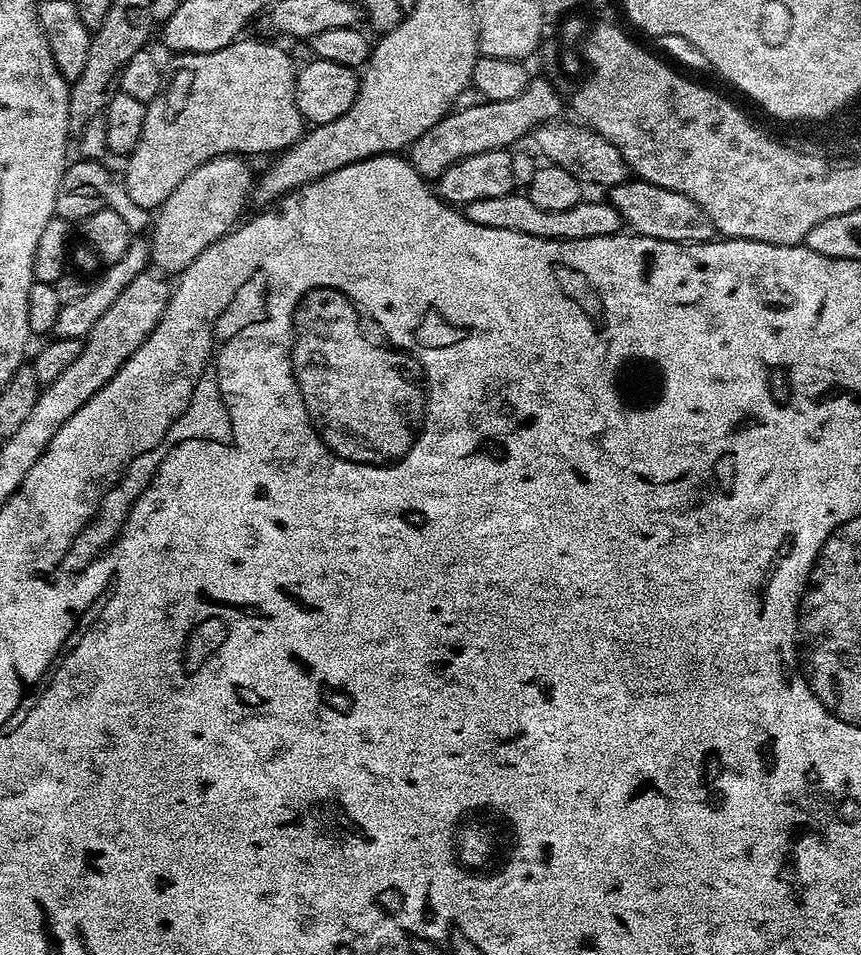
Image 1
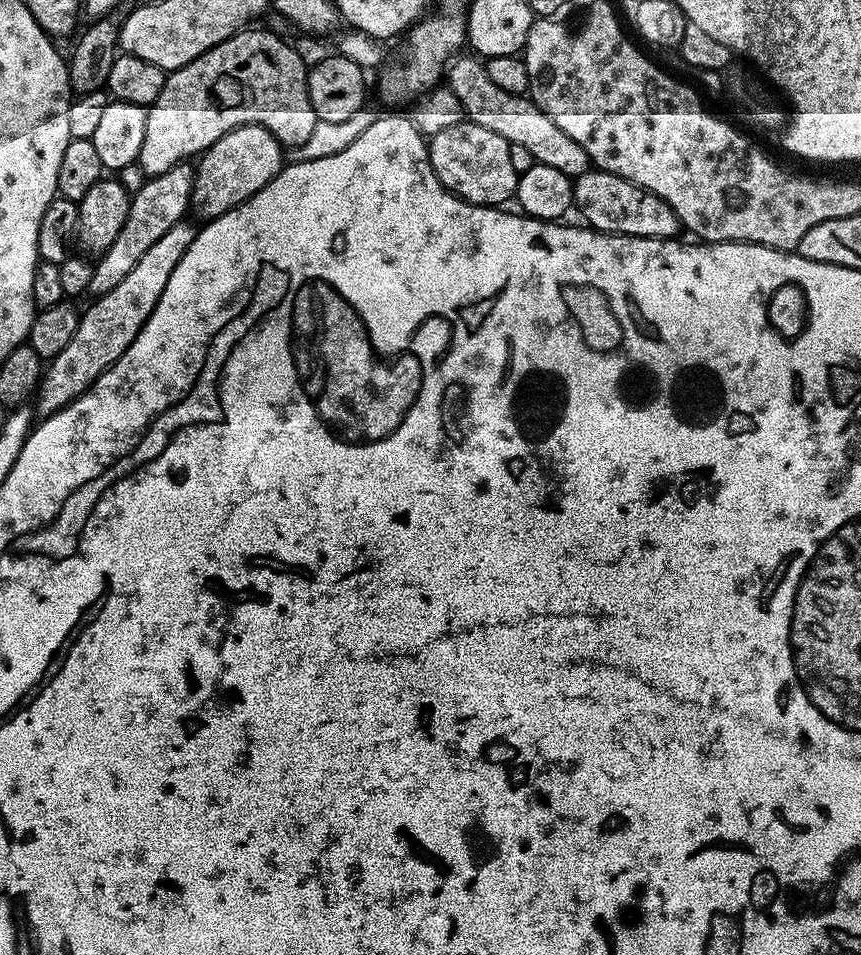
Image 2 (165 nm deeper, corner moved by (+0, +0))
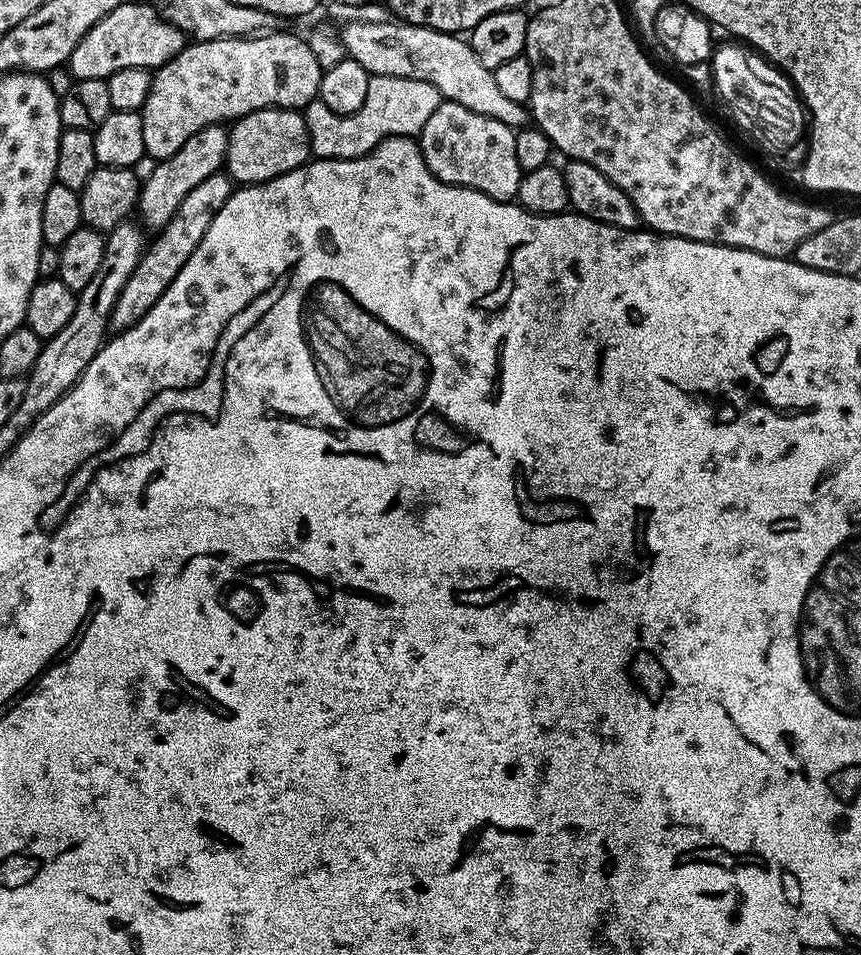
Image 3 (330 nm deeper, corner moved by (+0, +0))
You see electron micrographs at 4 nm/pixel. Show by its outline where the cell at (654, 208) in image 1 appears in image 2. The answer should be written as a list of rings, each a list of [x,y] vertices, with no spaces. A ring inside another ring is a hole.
[[[589,170],[575,177],[572,185],[572,198],[575,211],[584,215],[583,223],[598,232],[610,232],[617,236],[649,236],[655,240],[667,240],[681,235],[682,225],[678,214],[670,210],[658,194],[648,192],[618,174]]]

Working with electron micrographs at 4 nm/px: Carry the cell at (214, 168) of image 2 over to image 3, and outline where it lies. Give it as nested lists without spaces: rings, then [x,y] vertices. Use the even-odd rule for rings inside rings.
[[[263,108],[246,114],[231,125],[224,168],[237,185],[264,184],[309,163],[311,150],[303,111]]]

